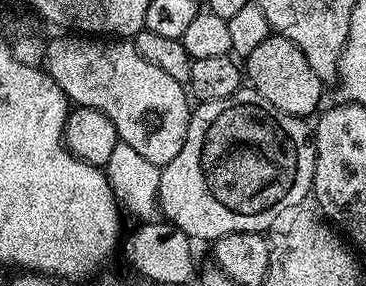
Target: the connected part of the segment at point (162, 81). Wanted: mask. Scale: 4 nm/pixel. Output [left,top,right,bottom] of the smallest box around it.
[44,33,192,166]

